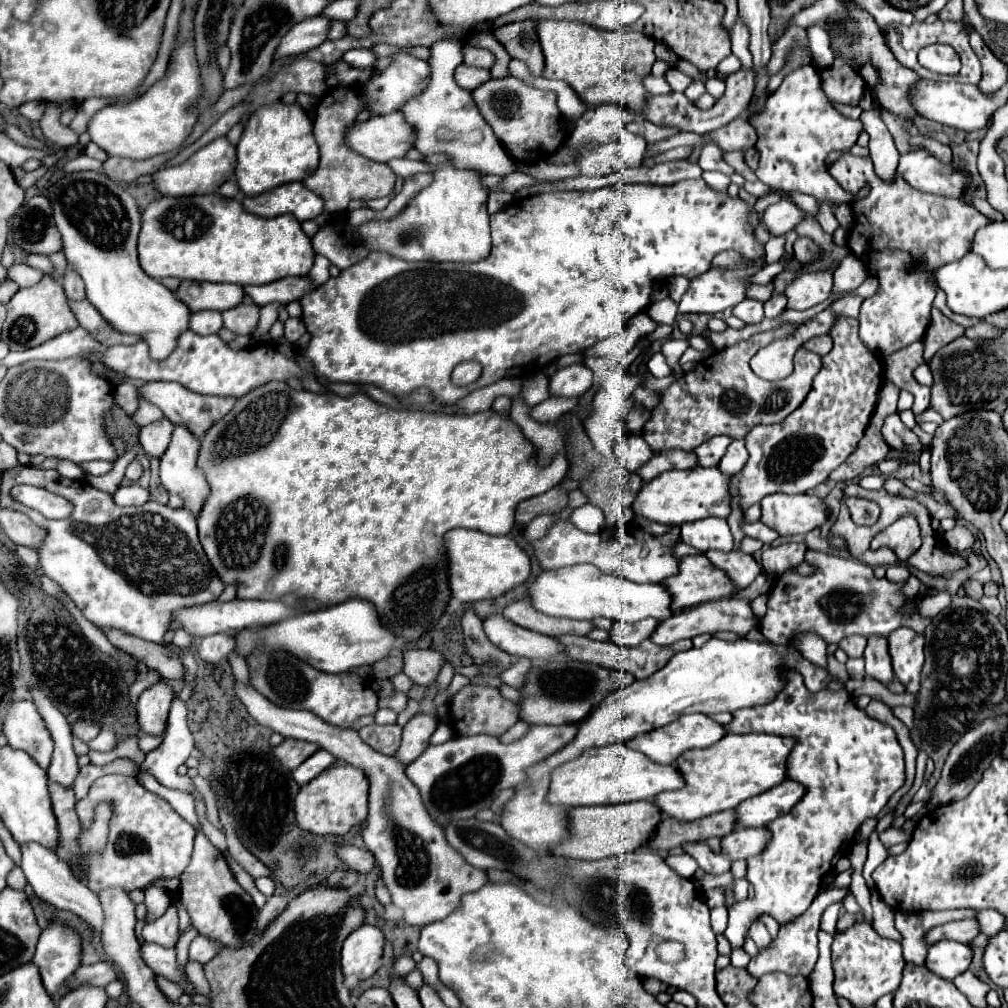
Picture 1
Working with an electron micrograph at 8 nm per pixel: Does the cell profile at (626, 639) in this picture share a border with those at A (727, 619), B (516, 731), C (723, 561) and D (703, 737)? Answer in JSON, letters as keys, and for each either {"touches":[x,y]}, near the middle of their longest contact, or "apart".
{"A":{"touches":[653,630]},"B":"apart","C":"apart","D":"apart"}

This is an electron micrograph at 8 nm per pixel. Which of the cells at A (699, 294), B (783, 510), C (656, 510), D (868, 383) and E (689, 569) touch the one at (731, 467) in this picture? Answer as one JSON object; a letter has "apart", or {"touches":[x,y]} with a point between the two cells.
{"A":"apart","B":"apart","C":{"touches":[724,472]},"D":{"touches":[748,455]},"E":"apart"}

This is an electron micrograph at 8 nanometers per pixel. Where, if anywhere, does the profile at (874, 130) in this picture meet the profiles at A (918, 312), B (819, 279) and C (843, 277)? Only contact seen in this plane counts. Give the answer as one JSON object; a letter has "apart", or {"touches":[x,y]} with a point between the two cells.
{"A":{"touches":[878,176]},"B":"apart","C":"apart"}

